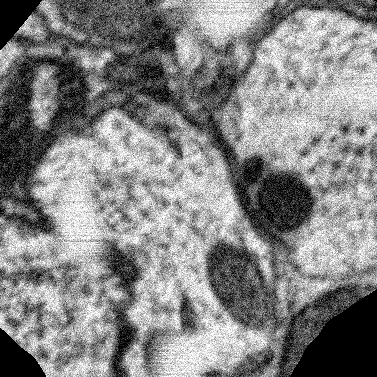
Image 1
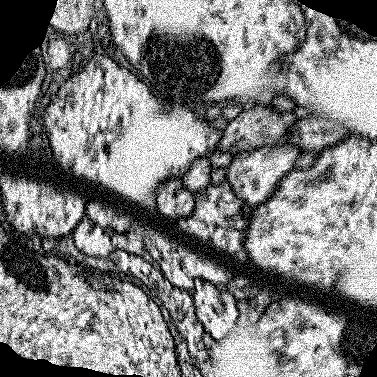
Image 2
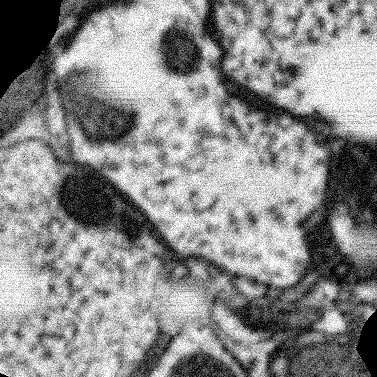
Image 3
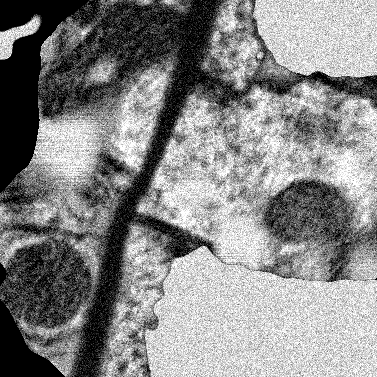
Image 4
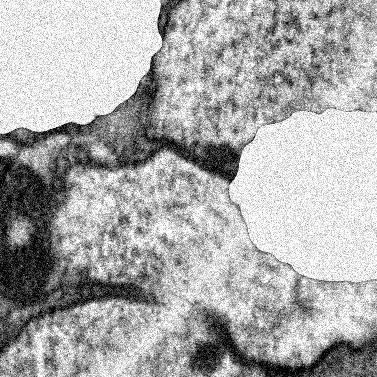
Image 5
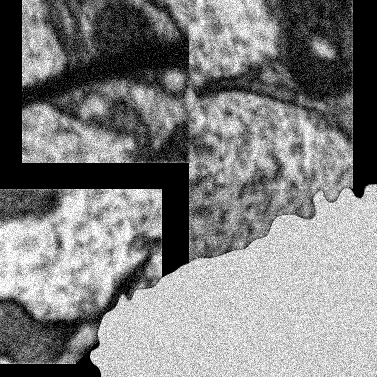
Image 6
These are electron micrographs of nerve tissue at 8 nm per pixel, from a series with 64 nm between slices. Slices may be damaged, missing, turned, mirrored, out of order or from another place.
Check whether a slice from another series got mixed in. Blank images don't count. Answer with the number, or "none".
2

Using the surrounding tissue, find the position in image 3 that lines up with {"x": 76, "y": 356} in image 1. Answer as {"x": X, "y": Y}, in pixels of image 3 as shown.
{"x": 246, "y": 0}

